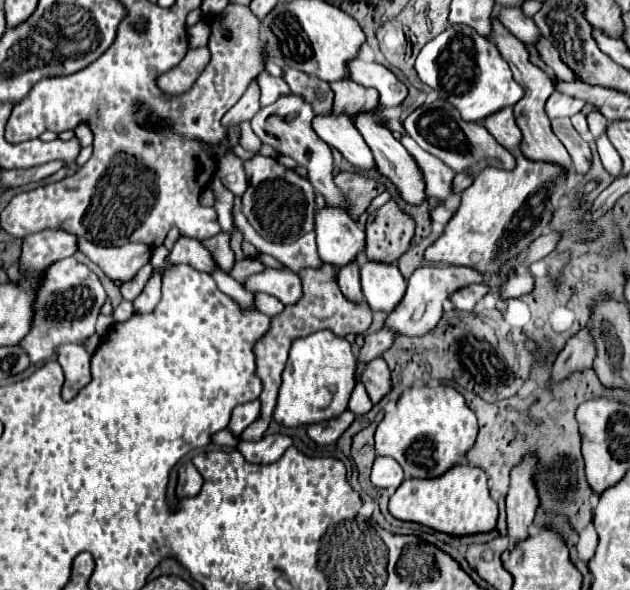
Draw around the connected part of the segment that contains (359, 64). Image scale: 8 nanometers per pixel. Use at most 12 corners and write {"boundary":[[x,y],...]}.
{"boundary":[[348,61],[348,75],[380,93],[380,105],[400,105],[404,83],[380,63]]}

